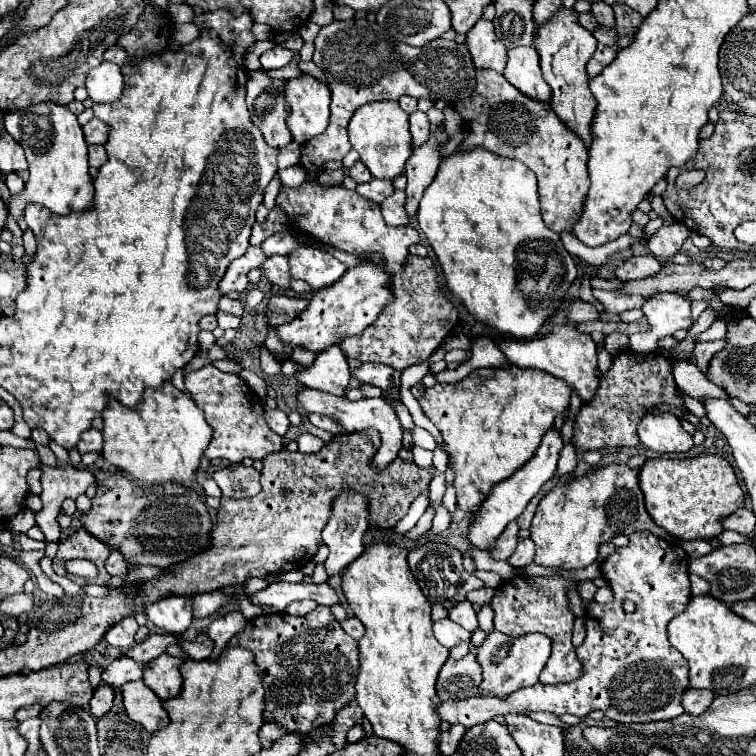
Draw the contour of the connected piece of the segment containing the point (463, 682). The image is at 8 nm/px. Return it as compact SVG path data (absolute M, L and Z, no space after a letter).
M467 654L461 660L449 658L437 678L435 690L439 700L453 700L471 698L479 694L481 678L481 666L475 658L475 654Z

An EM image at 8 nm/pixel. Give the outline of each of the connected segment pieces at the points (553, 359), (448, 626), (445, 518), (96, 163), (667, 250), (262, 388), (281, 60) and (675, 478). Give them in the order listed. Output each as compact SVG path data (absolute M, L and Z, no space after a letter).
M557 324L551 328L551 332L543 334L541 338L539 336L531 338L531 340L503 338L503 340L497 340L497 346L511 364L517 364L519 368L539 368L539 370L545 370L545 372L565 380L567 384L573 386L573 390L579 392L583 402L589 402L593 398L593 392L599 386L599 380L595 374L597 346L587 332L581 332L575 326Z
M443 618L443 620L433 622L433 634L435 634L435 638L437 638L443 646L447 646L447 648L453 648L453 646L457 646L459 642L465 642L465 640L471 638L471 634L469 634L465 628L457 626L457 624L455 624L453 620L449 620L449 618Z
M441 506L433 518L433 526L431 526L431 534L439 534L443 532L451 522L451 516L449 516L449 510L445 506Z
M89 146L89 166L99 168L105 164L105 148L103 146Z
M673 222L671 226L661 226L653 236L647 240L647 248L653 256L661 260L669 260L671 254L679 252L685 238L689 238L689 228L681 222Z
M249 370L239 372L239 376L245 380L245 384L247 384L249 388L255 390L255 394L259 394L259 398L265 398L265 392L267 392L269 386L265 384L265 380L263 380L261 376L257 376L255 372L249 372Z
M275 48L275 50L263 52L259 60L261 66L265 69L279 69L281 66L289 64L291 56L293 56L293 54L291 54L289 50L285 50L285 48Z
M721 456L647 460L641 466L639 484L653 522L681 540L707 540L719 536L723 532L721 520L741 508L745 500L733 466Z

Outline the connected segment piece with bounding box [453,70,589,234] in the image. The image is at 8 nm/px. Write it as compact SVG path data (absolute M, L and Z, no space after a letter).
M477 70L477 86L473 94L465 100L457 100L453 108L461 114L467 132L459 150L483 146L495 154L521 160L539 180L541 216L547 228L557 234L573 232L589 190L587 148L581 144L581 138L577 138L577 134L573 134L549 106L525 98L525 94L495 70Z

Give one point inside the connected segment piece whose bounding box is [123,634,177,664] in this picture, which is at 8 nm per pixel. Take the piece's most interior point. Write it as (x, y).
(156, 643)

